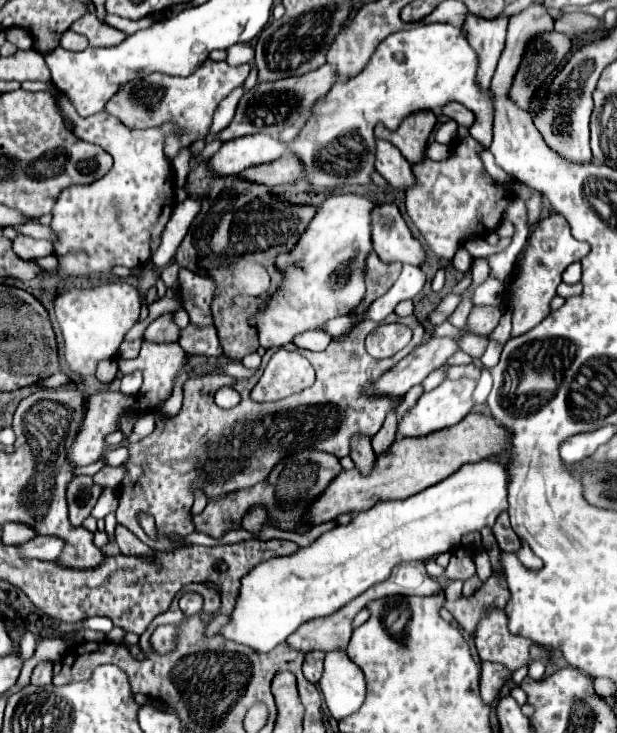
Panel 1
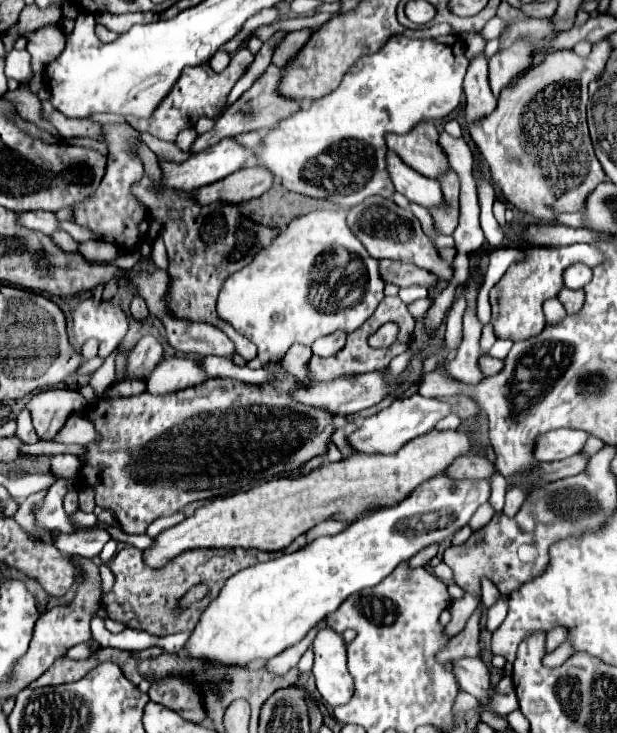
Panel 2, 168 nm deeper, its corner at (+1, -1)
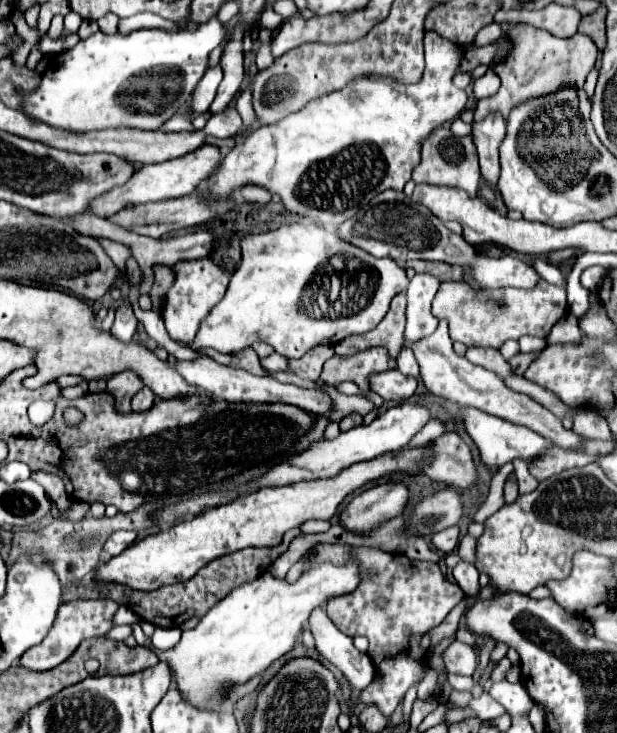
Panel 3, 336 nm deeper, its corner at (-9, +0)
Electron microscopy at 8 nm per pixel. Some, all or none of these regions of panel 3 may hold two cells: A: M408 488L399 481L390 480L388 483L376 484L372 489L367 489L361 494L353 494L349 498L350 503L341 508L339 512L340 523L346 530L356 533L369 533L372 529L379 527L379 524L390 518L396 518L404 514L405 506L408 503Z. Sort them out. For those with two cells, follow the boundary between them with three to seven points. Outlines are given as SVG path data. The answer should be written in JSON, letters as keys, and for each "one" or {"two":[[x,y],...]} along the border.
{"A":"one"}

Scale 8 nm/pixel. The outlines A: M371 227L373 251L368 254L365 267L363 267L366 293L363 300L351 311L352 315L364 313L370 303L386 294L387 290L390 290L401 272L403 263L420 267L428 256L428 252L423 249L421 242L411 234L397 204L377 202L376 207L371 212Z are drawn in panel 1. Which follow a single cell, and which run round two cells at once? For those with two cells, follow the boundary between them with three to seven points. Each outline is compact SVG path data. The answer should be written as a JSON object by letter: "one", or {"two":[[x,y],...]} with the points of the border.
{"A":{"two":[[373,250],[383,261],[387,263],[399,262],[401,264]]}}

